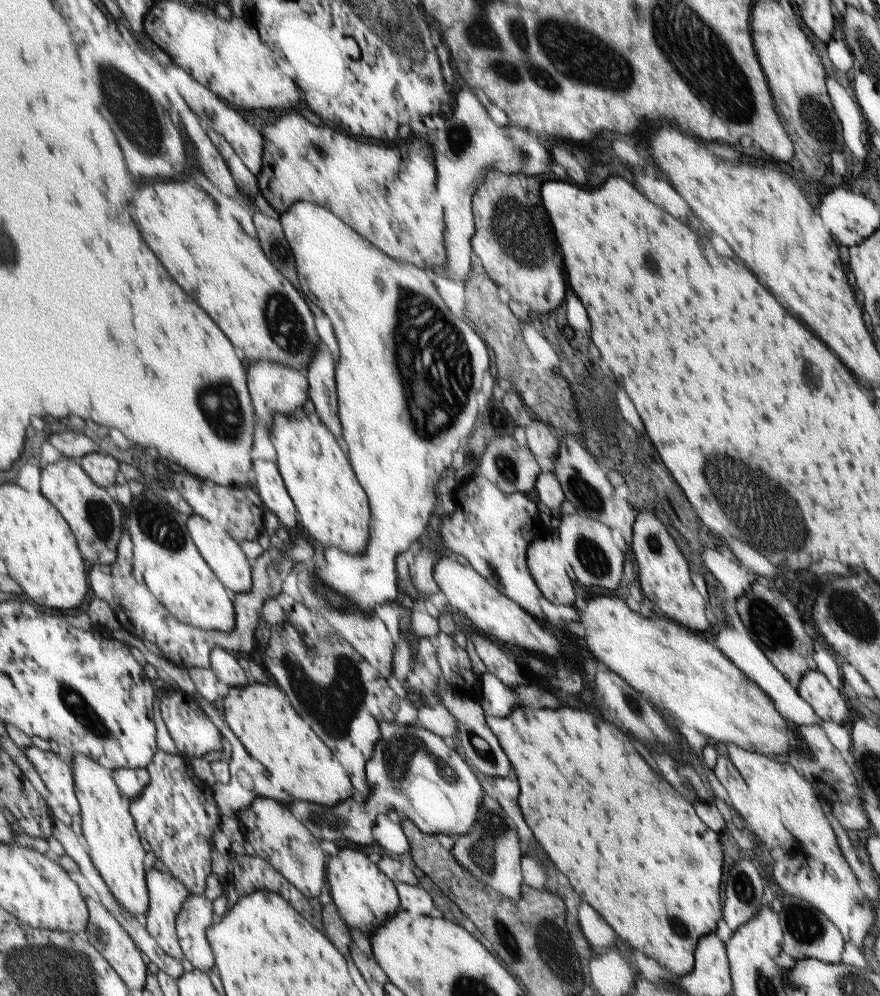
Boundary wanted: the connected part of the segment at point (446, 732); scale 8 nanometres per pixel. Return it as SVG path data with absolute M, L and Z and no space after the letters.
M426 703L425 707L418 709L417 718L413 724L442 738L446 736L457 738L459 734L456 718L443 704L430 706Z

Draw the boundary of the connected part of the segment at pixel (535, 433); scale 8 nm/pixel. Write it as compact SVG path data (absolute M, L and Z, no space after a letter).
M532 418L533 421L525 426L526 440L528 448L532 454L538 458L538 462L550 466L550 462L554 462L556 458L559 441L551 432L550 426L543 423L541 420Z

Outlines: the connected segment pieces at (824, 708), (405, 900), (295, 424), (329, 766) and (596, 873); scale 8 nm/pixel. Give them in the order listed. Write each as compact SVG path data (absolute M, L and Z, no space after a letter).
M820 671L805 672L797 691L822 721L834 721L841 725L847 722L846 700Z
M394 882L394 887L396 887L396 892L398 893L398 898L400 899L400 909L409 910L413 915L421 914L429 917L438 917L440 912L434 906L432 897L429 892L426 892L422 886L418 884L410 884L410 882Z
M278 413L276 426L270 433L271 440L278 452L278 464L288 485L290 494L294 497L299 510L301 523L308 530L309 535L319 548L334 546L342 548L344 552L354 555L363 555L369 541L370 510L366 492L358 480L358 473L354 468L350 454L343 449L343 444L336 435L326 426L324 421L314 422L314 418L305 415L303 420L296 420Z
M251 681L243 687L231 687L229 691L224 701L225 719L254 758L262 762L270 780L300 801L333 807L352 799L357 788L350 778L334 768L330 745L300 716L294 701L278 684L268 686Z
M562 704L557 709L533 709L528 706L518 706L506 718L486 717L486 720L489 721L489 727L498 736L500 746L506 756L510 758L512 768L518 776L518 782L520 782L520 800L518 802L522 814L524 814L524 820L530 826L530 830L534 832L540 846L546 850L548 858L554 862L554 866L570 880L570 884L574 882L574 888L582 894L582 900L586 904L594 906L594 910L598 910L608 920L608 924L616 930L616 934L626 944L630 944L634 950L640 950L642 954L650 956L650 958L660 961L671 970L671 973L677 974L679 977L692 972L698 951L696 942L700 942L698 938L714 933L716 922L722 914L720 912L720 884L722 884L724 852L722 852L718 834L715 831L712 832L706 824L702 824L702 820L694 812L694 806L684 796L680 796L660 774L658 774L658 778L652 778L652 782L648 782L648 784L644 784L640 780L632 780L632 776L628 772L628 756L630 756L630 752L634 752L634 746L630 744L630 738L622 730L618 730L617 726L594 716L588 710L571 708L567 704Z

